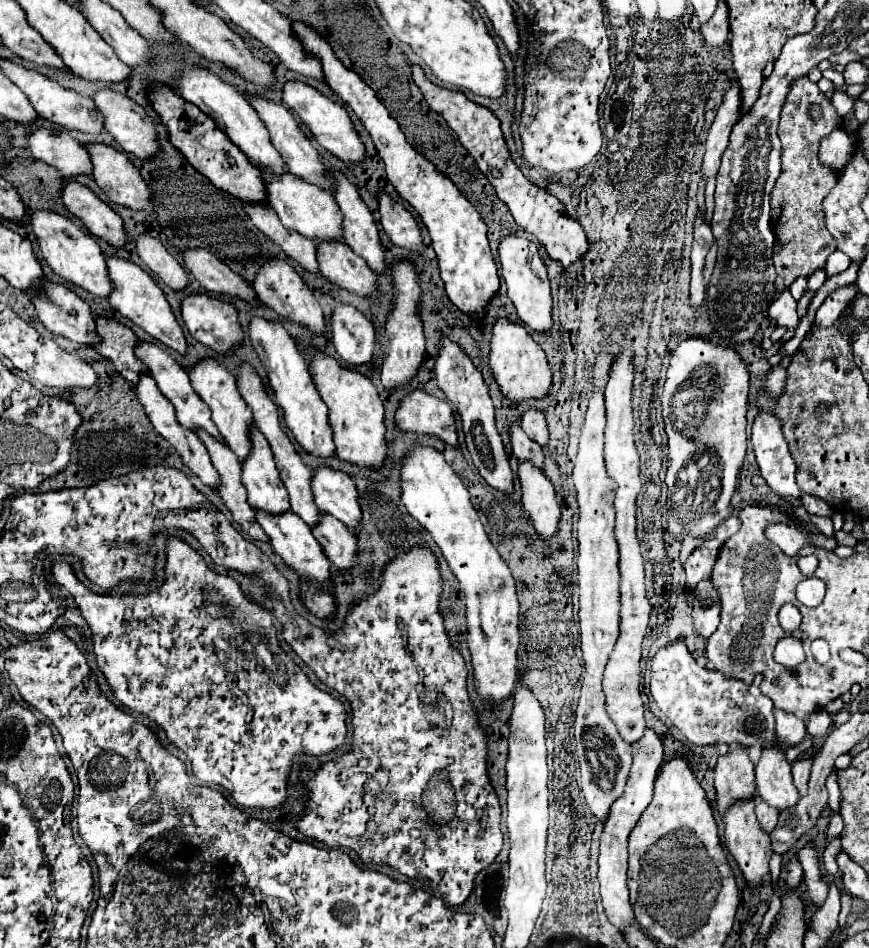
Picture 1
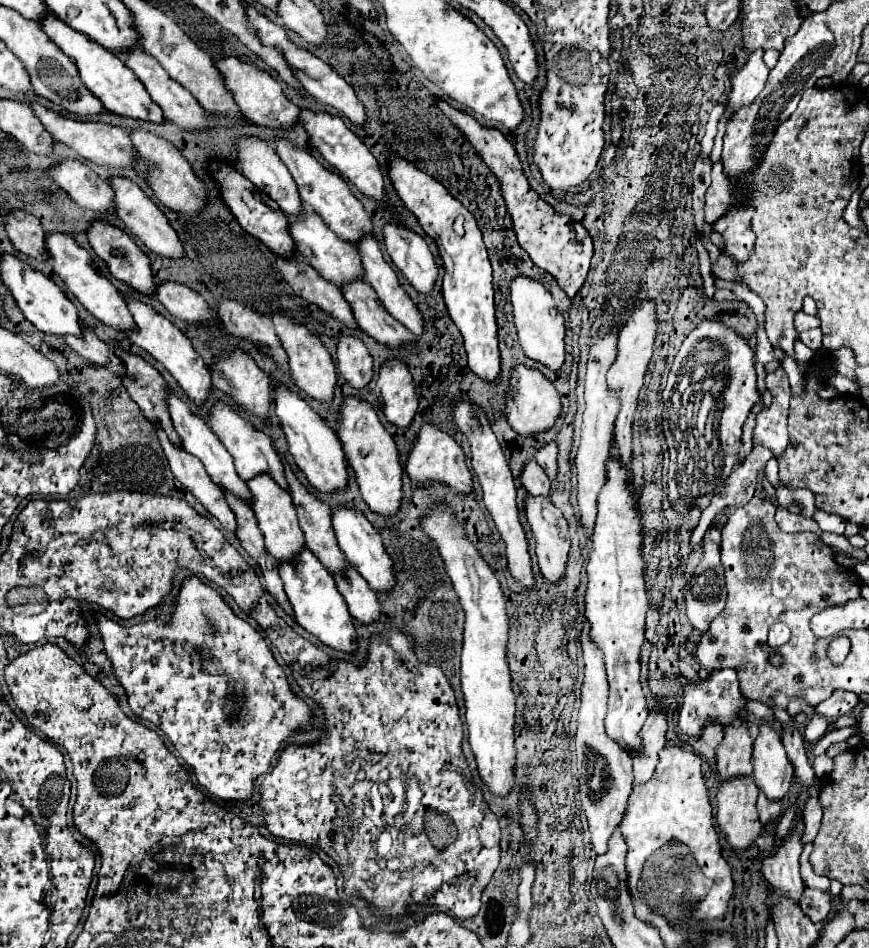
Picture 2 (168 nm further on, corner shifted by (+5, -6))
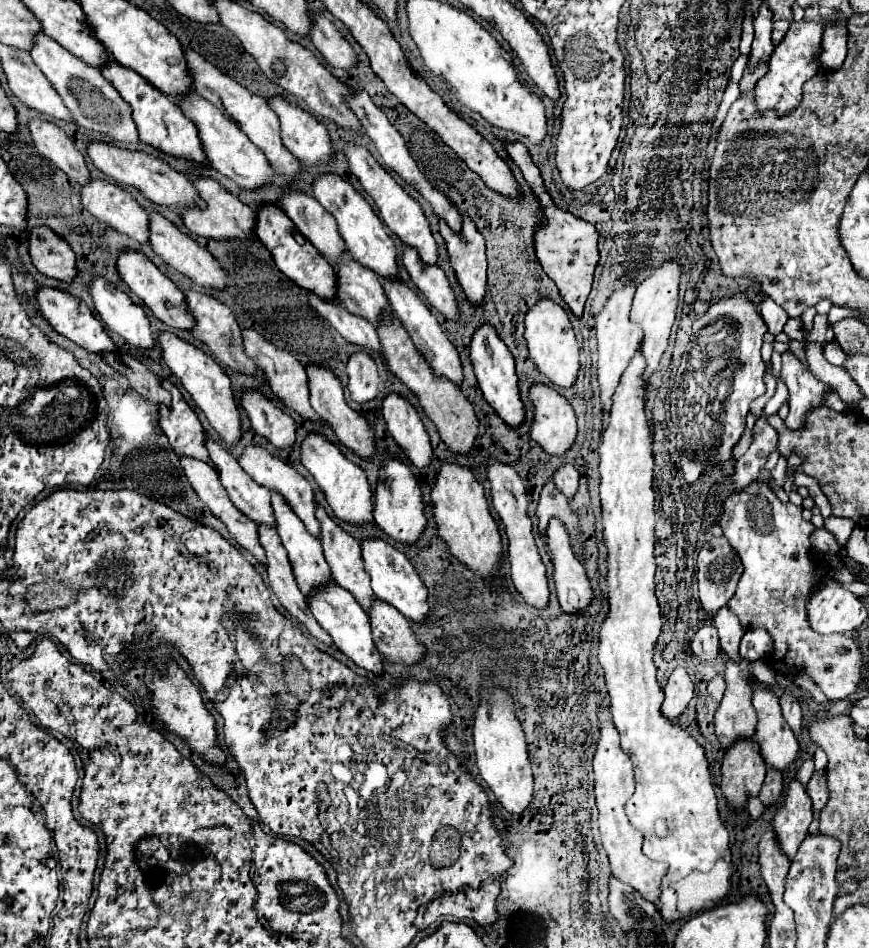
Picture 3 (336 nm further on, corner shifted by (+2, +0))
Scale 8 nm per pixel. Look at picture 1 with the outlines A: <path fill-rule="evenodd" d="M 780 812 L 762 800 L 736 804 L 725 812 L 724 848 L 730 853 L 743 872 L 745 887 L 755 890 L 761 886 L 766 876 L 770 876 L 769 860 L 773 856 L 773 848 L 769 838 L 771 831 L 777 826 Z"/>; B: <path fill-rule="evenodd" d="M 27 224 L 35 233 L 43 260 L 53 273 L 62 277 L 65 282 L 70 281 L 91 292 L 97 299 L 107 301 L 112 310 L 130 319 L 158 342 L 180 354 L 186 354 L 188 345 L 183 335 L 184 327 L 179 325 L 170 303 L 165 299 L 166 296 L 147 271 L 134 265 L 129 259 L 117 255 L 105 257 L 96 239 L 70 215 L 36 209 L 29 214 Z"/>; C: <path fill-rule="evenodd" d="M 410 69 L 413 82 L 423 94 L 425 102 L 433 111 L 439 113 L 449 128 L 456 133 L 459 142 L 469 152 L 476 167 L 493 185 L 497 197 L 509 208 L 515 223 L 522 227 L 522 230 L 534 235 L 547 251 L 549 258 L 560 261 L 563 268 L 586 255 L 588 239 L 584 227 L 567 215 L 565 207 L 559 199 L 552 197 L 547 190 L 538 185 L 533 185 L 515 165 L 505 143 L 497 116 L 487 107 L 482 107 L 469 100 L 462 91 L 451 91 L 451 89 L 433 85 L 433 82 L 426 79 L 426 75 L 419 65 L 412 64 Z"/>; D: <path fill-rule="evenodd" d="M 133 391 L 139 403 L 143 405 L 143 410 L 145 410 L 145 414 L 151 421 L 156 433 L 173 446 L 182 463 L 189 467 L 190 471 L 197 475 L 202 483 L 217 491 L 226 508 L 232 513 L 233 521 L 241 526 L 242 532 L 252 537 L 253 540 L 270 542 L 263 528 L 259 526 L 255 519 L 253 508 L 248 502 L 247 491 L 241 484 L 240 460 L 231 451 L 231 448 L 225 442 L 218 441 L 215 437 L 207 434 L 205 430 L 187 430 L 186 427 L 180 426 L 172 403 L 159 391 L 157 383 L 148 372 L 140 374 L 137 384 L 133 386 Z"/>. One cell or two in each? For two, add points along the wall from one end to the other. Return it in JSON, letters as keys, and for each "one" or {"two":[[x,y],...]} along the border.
{"A":{"two":[[755,801],[754,813],[756,820],[760,828],[768,834]]},"B":{"two":[[106,257],[106,274],[111,285],[107,300]]},"C":"one","D":{"two":[[194,430],[194,433],[204,445],[211,464],[217,473],[218,482],[216,489]]}}

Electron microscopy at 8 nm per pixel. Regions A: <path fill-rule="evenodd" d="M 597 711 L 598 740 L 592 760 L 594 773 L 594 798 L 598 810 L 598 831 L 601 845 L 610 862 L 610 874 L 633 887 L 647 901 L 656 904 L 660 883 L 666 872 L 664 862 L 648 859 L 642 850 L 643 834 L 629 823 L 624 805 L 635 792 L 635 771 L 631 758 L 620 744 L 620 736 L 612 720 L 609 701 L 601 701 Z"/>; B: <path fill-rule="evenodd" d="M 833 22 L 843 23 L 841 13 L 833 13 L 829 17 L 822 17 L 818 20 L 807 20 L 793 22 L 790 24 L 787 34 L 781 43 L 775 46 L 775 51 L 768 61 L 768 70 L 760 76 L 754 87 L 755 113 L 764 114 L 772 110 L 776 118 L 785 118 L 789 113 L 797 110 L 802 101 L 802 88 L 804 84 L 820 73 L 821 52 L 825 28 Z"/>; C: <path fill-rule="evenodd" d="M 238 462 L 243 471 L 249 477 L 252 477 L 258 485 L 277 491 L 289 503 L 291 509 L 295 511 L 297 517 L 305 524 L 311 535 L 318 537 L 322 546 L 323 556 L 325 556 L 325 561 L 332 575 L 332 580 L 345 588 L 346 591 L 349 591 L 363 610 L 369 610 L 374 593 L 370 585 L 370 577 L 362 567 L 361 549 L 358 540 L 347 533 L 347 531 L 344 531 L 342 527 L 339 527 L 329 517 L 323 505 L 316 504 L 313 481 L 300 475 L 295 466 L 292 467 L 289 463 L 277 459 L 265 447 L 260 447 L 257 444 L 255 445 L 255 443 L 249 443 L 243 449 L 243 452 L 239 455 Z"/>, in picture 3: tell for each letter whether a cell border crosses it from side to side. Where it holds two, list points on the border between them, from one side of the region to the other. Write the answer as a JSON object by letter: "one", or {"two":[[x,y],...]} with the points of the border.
{"A":"one","B":"one","C":{"two":[[316,504],[313,513],[319,525],[318,537]]}}

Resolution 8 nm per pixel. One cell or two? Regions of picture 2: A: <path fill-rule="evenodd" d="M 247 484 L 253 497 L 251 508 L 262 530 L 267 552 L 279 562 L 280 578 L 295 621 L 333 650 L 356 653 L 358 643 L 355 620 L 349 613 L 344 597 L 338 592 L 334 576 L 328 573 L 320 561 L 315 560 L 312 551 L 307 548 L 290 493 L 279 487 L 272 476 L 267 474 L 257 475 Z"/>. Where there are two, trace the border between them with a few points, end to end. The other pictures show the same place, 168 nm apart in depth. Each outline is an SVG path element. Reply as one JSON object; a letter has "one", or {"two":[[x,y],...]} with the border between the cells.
{"A":{"two":[[307,548],[294,561],[279,563]]}}

